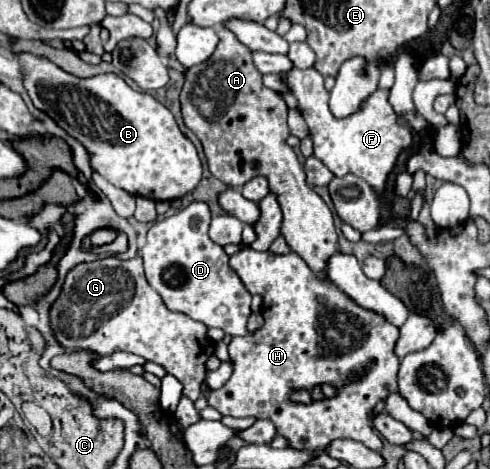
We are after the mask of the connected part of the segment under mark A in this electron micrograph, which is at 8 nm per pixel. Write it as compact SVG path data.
M215 25L215 33L219 37L215 53L185 71L185 83L179 95L183 121L201 141L211 175L225 185L243 187L257 175L267 177L269 189L277 195L283 211L281 235L319 277L325 277L327 257L337 253L337 231L329 207L305 183L303 165L285 143L289 137L287 105L279 93L263 85L251 51L239 45L237 37L223 25Z

